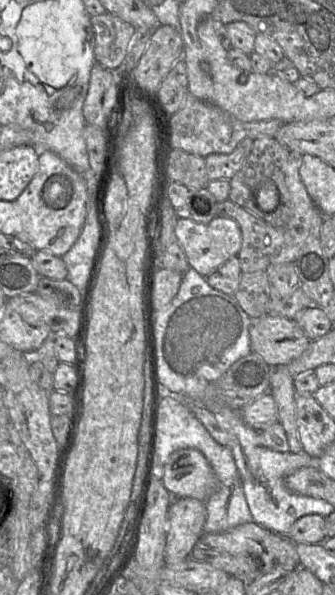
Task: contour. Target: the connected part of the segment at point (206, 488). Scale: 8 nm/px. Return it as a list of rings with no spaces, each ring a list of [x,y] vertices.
[[[196,448],[175,450],[163,467],[162,482],[173,497],[205,501],[216,488],[209,462]]]

